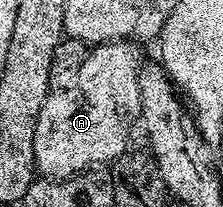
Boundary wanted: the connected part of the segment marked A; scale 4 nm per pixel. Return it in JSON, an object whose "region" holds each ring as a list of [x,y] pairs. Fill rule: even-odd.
{"region":[[[130,39],[95,44],[87,52],[84,67],[80,67],[74,82],[68,88],[55,89],[46,96],[44,107],[40,107],[40,115],[36,119],[34,140],[34,168],[43,178],[62,181],[66,177],[75,177],[85,169],[113,162],[115,157],[127,152],[126,121],[122,118],[121,109],[122,105],[134,110],[139,108],[138,73],[142,70],[144,58],[137,48],[141,49]]]}

